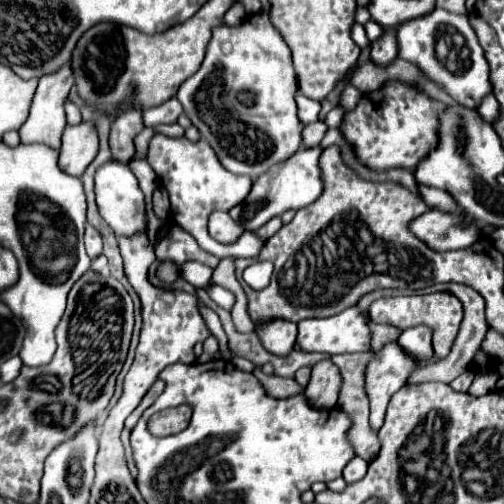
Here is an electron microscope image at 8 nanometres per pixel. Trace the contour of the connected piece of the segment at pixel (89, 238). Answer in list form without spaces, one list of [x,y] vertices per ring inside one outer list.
[[[87,224],[85,226],[85,248],[87,248],[87,254],[93,258],[97,258],[103,250],[103,242],[101,242],[101,234],[91,226]]]

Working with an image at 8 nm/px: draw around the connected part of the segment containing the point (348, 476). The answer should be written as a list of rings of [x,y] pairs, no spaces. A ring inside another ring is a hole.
[[[355,456],[347,466],[351,466],[351,470],[343,470],[343,478],[345,478],[347,484],[357,482],[357,480],[363,478],[365,472],[367,472],[367,462],[365,462],[363,458],[359,458],[359,456]]]

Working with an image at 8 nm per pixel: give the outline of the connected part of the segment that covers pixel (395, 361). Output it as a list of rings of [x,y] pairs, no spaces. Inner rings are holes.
[[[391,342],[383,346],[377,354],[377,358],[367,368],[367,396],[371,400],[371,430],[377,432],[383,426],[385,408],[391,400],[391,396],[405,384],[407,376],[429,362],[415,362],[409,358],[397,342]]]

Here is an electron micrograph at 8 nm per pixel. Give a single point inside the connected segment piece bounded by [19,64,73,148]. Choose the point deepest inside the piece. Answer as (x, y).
(46, 122)

